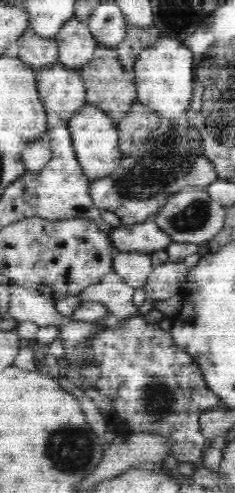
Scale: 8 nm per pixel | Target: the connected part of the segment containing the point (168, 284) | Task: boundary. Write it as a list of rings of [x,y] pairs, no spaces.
[[[167,261],[152,268],[147,284],[143,287],[146,296],[158,300],[169,300],[175,294],[181,293],[189,269],[183,261]]]

